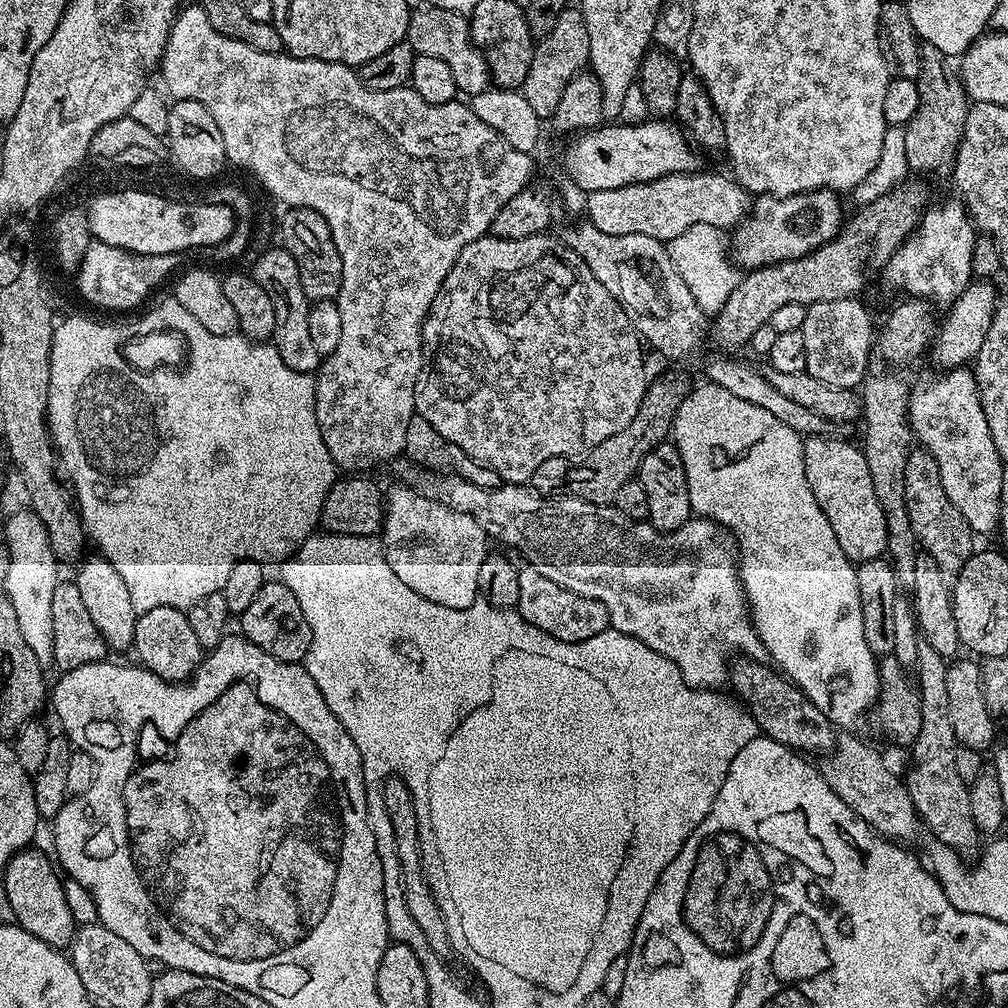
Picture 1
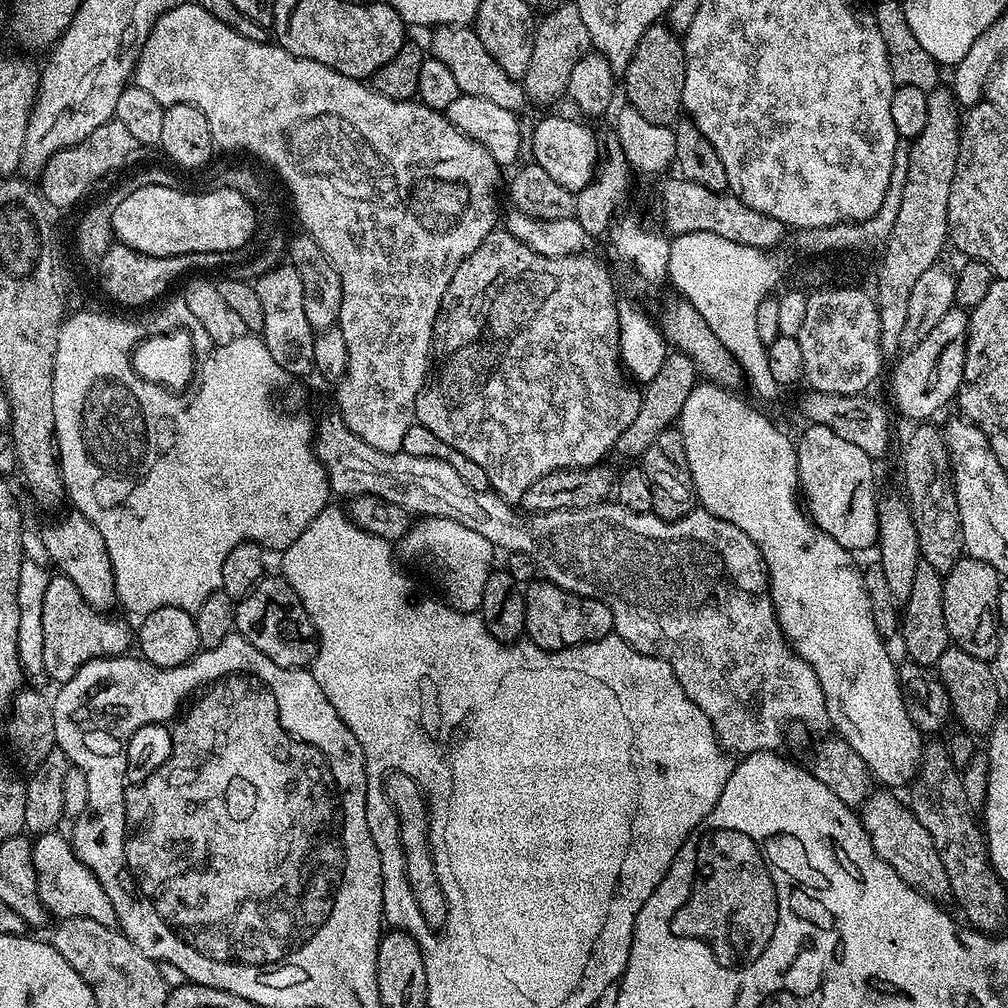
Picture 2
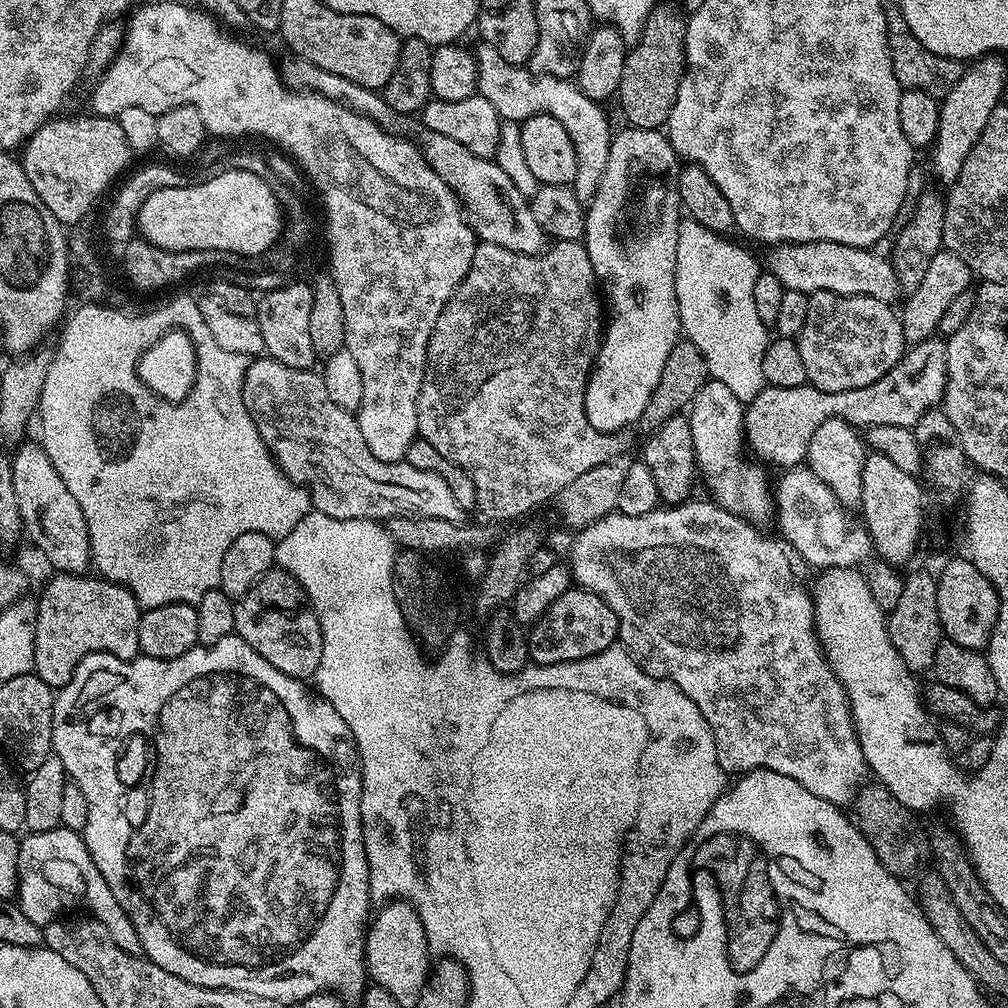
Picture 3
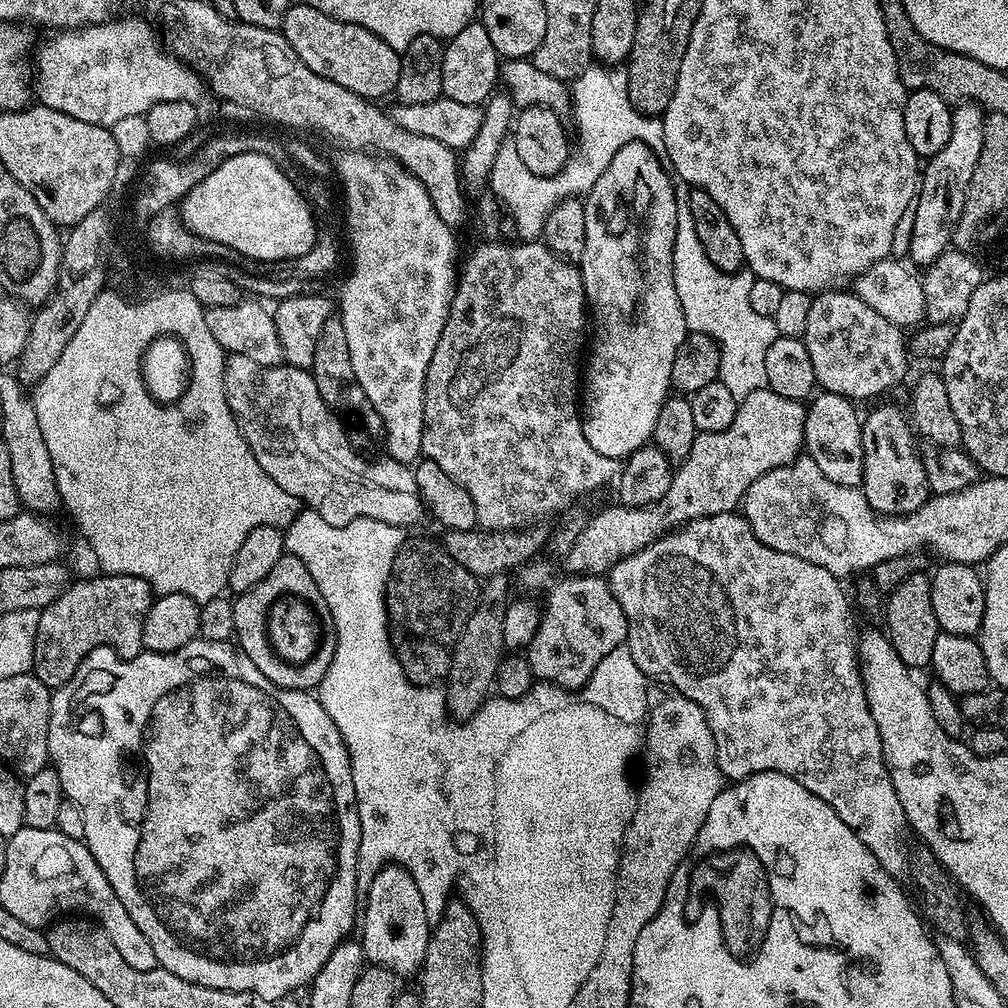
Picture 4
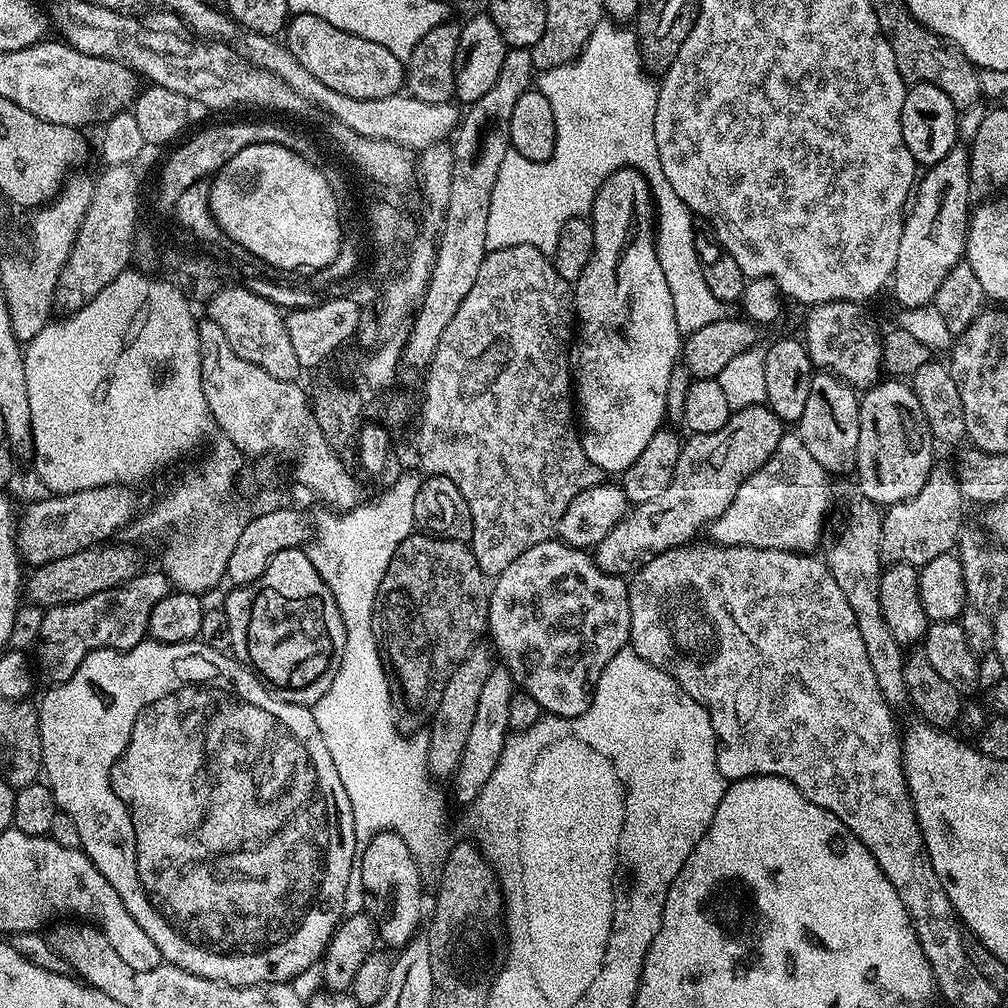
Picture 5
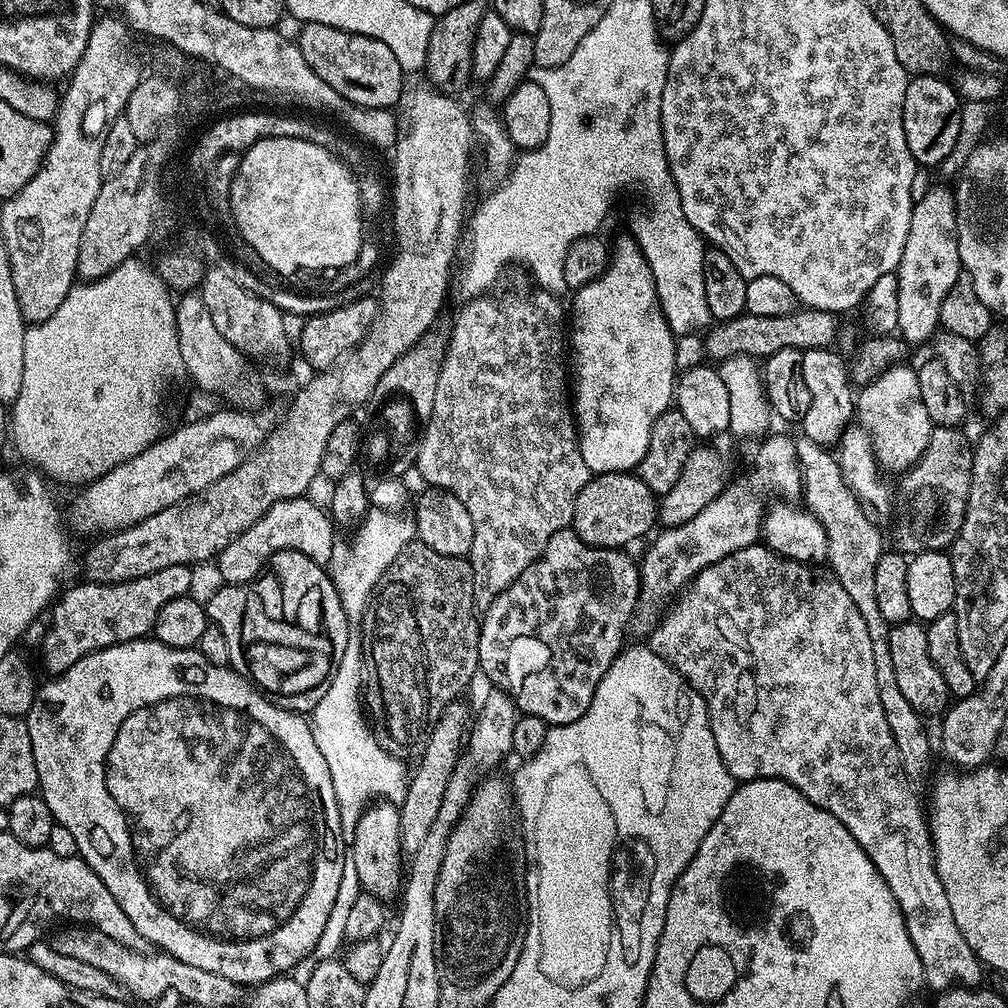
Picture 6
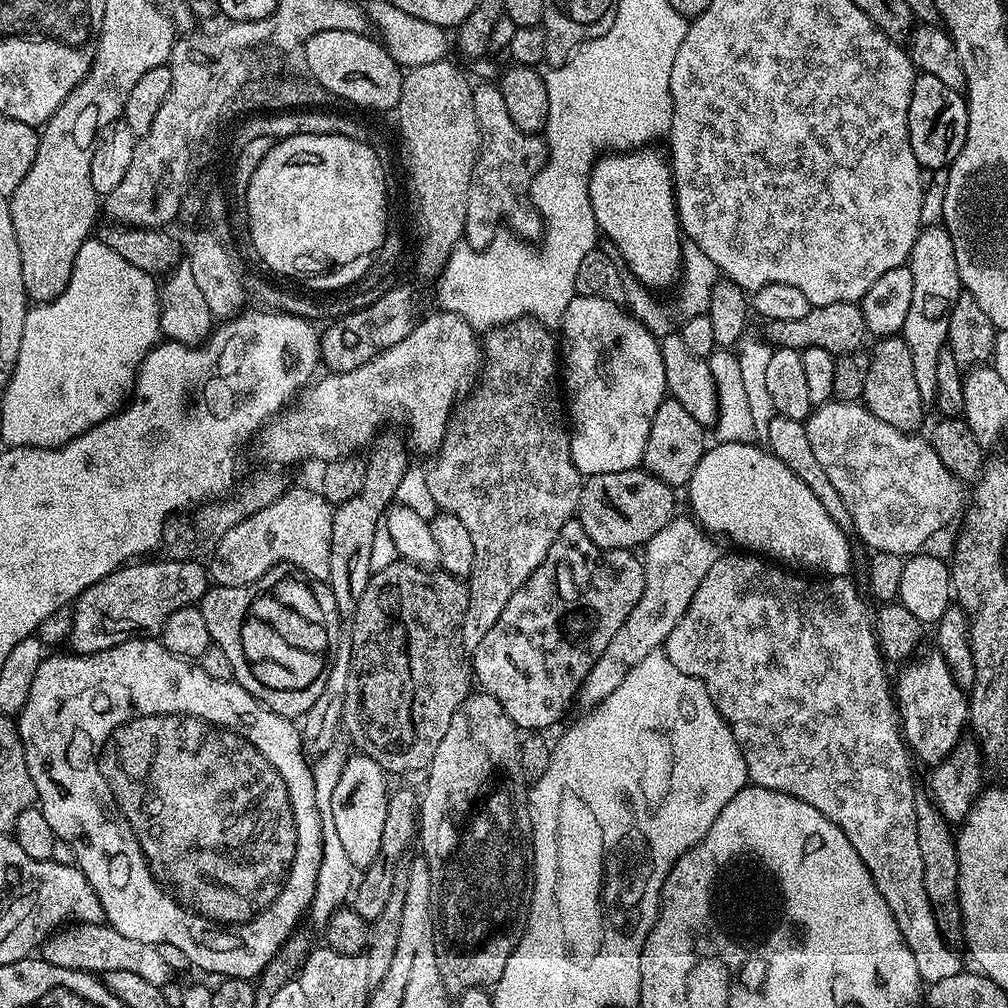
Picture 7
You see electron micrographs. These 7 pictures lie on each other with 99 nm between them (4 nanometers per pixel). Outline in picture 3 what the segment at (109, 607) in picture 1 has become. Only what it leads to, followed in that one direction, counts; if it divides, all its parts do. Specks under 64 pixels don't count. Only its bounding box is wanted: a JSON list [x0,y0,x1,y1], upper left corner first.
[10,443,92,573]

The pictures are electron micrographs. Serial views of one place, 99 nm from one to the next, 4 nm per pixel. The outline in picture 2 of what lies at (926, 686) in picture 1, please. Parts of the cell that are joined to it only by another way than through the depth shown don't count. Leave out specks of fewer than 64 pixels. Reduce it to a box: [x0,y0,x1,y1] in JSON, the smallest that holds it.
[910,742,1007,933]

